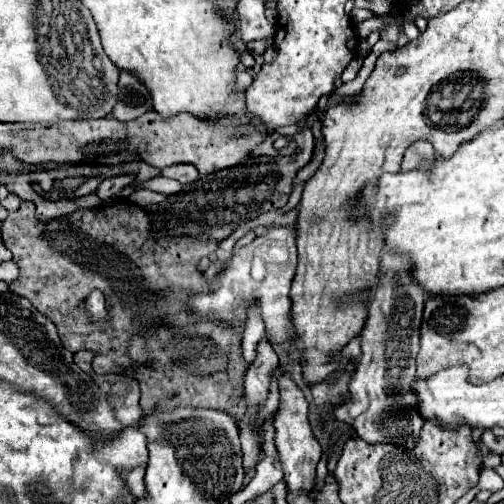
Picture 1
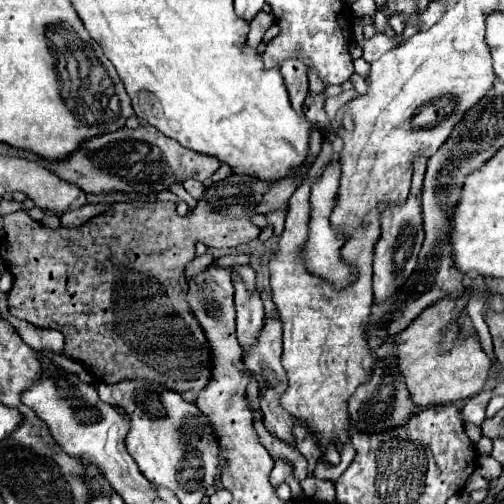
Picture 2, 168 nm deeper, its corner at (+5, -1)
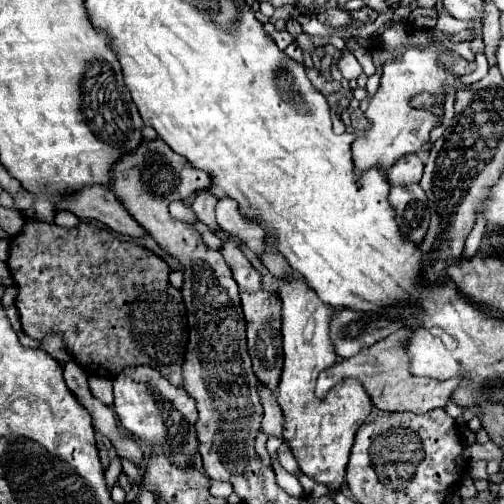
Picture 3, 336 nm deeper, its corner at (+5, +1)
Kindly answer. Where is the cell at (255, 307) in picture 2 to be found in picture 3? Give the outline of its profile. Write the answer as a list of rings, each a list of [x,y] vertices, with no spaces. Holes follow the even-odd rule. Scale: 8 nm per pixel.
[[[232,239],[222,241],[220,253],[224,255],[240,291],[258,291],[260,289],[260,273],[250,265],[250,261],[244,257],[240,247]]]

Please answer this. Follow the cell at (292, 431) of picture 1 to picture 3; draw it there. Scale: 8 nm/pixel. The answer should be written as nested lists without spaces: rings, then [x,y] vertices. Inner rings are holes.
[[[258,289],[256,293],[240,293],[242,309],[246,317],[246,333],[248,333],[248,353],[252,357],[252,367],[260,383],[268,389],[276,389],[282,371],[282,303],[276,291]]]

